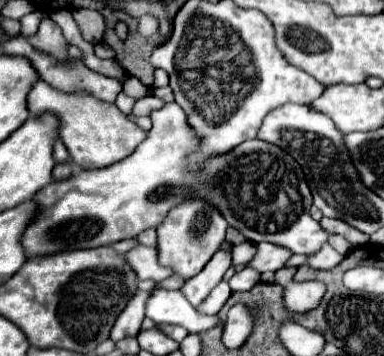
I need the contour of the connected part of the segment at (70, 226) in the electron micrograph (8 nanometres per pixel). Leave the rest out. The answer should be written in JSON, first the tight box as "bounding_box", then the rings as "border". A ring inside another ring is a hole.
{"bounding_box":[20,102,354,260],"border":[[[168,102],[160,110],[154,110],[150,118],[152,118],[152,130],[148,132],[148,138],[128,158],[108,168],[74,172],[68,178],[54,180],[52,184],[36,192],[34,196],[36,218],[32,218],[32,222],[26,226],[20,240],[28,260],[34,256],[52,256],[68,248],[70,250],[98,248],[98,246],[114,244],[118,240],[134,238],[146,228],[156,228],[174,204],[178,204],[180,200],[192,194],[214,204],[224,214],[228,224],[240,230],[254,244],[272,242],[276,246],[284,246],[286,250],[294,250],[294,254],[314,254],[320,250],[324,242],[330,242],[332,248],[336,248],[336,252],[344,256],[354,248],[344,236],[328,234],[322,226],[318,226],[314,218],[310,218],[312,194],[304,180],[302,168],[292,156],[288,156],[278,146],[262,140],[246,140],[240,146],[236,146],[232,152],[206,162],[198,174],[190,174],[184,166],[186,164],[184,158],[196,148],[198,140],[194,138],[192,128],[186,122],[184,110],[176,102]]]}

